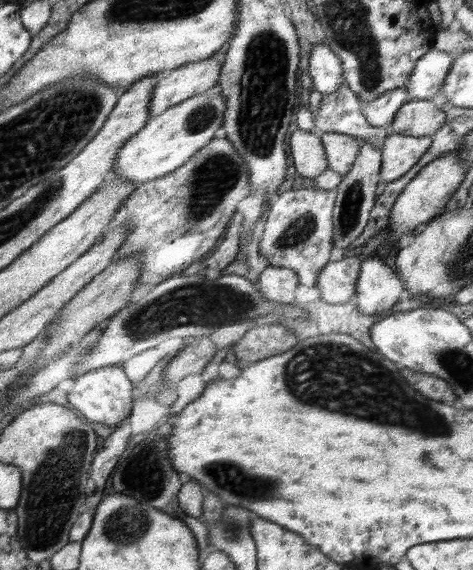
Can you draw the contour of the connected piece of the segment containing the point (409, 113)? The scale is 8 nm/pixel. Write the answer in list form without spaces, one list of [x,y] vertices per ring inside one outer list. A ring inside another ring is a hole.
[[[411,99],[399,108],[390,125],[397,134],[421,137],[435,134],[446,120],[444,111],[437,109],[430,99]]]

